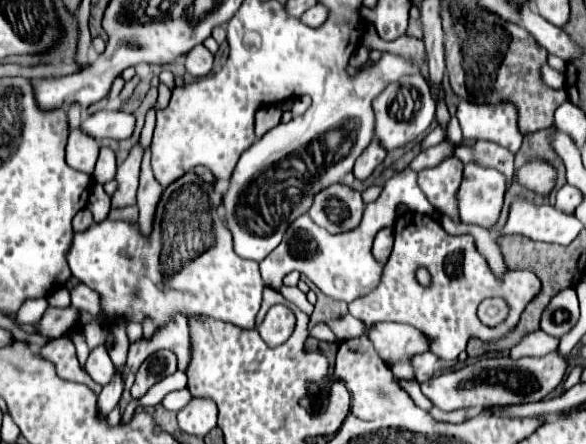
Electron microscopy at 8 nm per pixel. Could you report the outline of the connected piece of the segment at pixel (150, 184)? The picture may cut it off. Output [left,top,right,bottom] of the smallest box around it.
[137,147,163,234]

